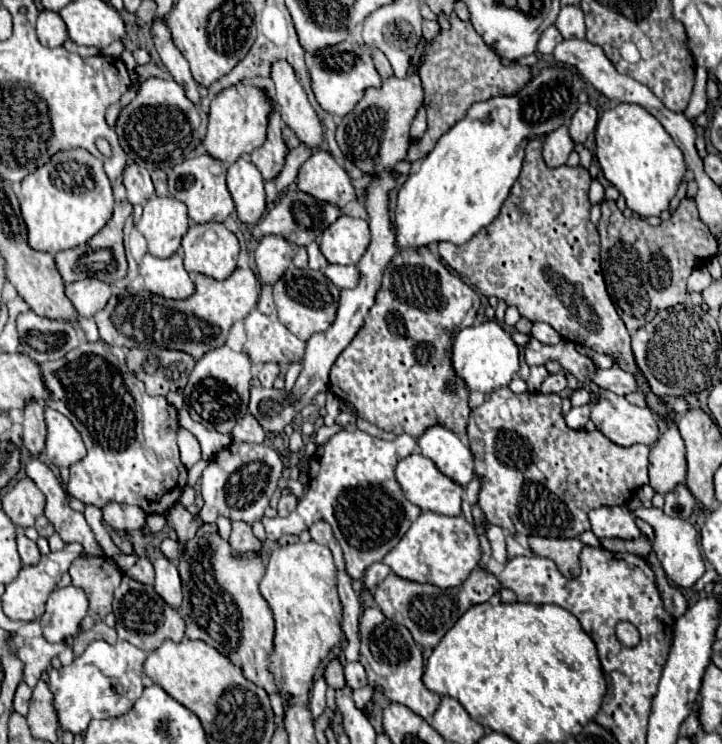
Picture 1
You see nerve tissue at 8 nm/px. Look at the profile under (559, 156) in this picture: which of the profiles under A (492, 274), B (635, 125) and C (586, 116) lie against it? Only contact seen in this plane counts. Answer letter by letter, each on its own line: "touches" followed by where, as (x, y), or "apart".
A: touches (545, 161)
B: apart
C: touches (570, 136)

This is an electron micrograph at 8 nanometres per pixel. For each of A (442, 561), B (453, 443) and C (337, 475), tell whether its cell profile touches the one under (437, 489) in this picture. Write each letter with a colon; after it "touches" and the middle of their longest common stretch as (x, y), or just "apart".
A: touches (441, 514)
B: touches (439, 468)
C: touches (399, 484)

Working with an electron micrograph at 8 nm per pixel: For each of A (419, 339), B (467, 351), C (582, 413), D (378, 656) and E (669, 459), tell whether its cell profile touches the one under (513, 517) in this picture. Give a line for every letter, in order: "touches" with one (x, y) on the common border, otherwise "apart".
A: touches (467, 423)
B: touches (499, 388)
C: touches (569, 427)
D: apart
E: touches (648, 464)

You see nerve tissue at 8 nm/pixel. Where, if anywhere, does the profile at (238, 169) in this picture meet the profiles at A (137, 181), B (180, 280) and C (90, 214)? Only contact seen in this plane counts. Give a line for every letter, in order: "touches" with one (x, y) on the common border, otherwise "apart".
A: apart
B: apart
C: apart

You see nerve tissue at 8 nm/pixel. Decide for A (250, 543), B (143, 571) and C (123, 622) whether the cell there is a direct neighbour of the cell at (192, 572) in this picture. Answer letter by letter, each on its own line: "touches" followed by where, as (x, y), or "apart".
A: touches (241, 551)
B: apart
C: touches (184, 622)

